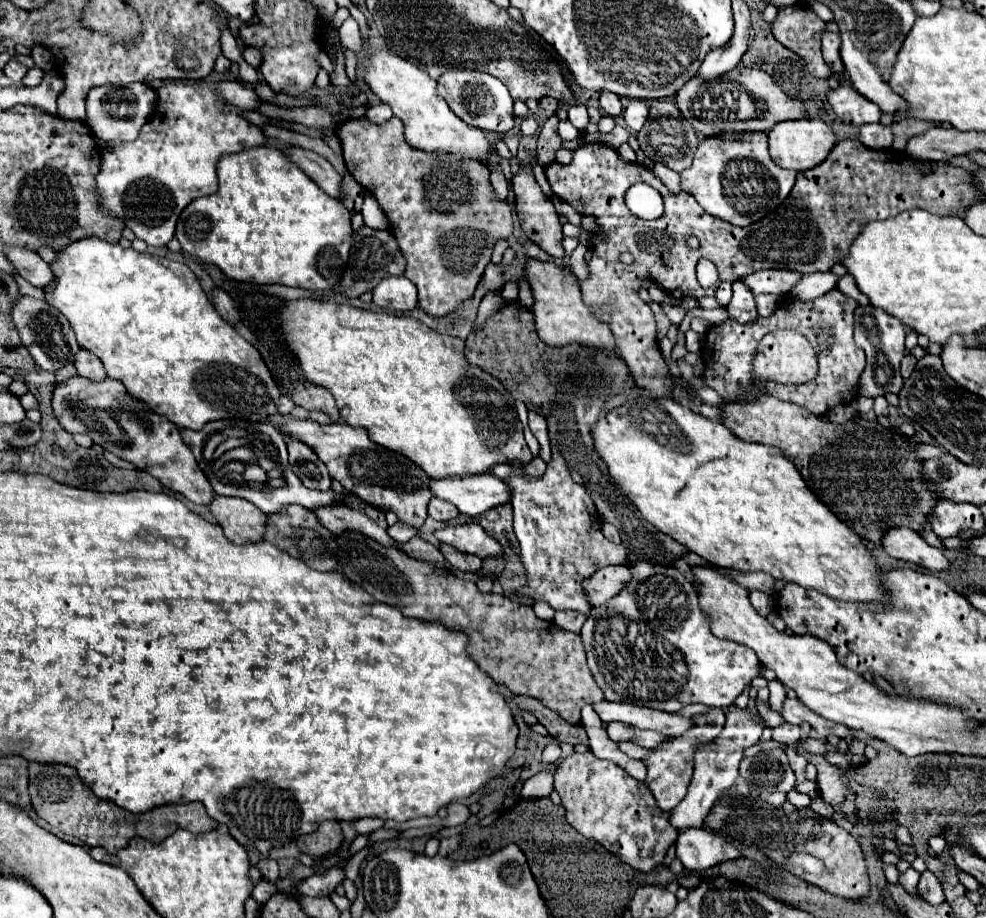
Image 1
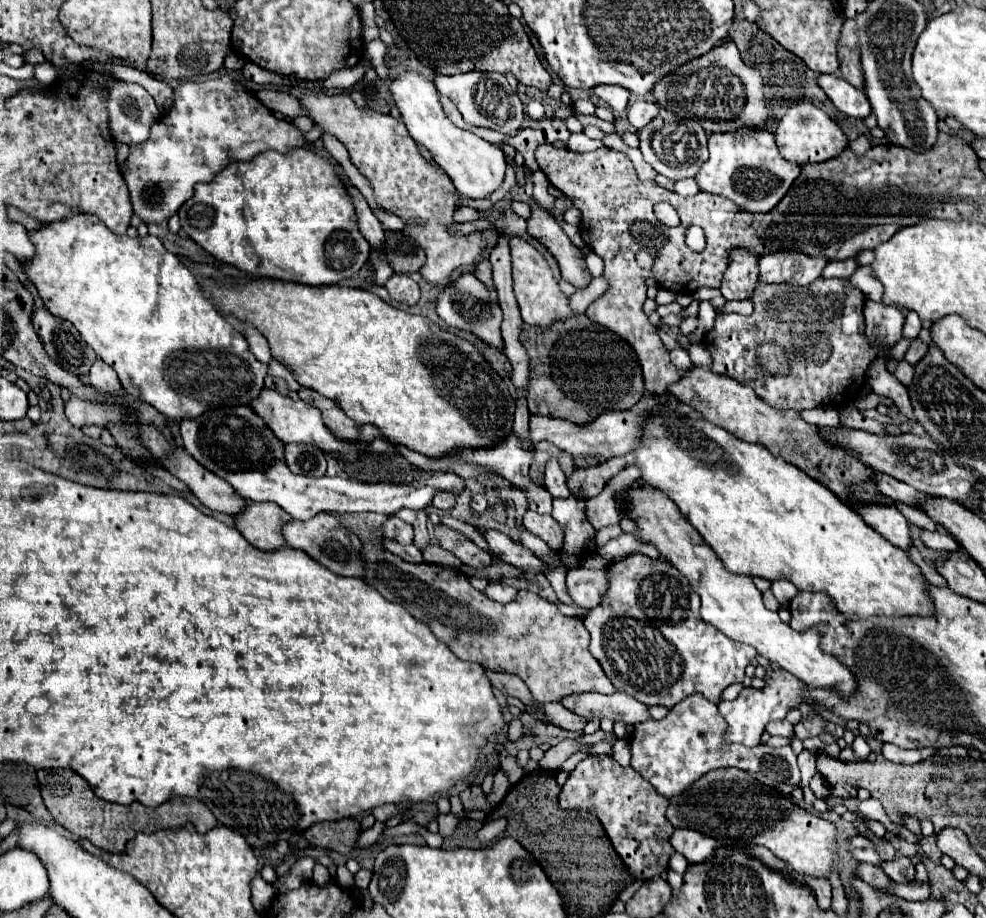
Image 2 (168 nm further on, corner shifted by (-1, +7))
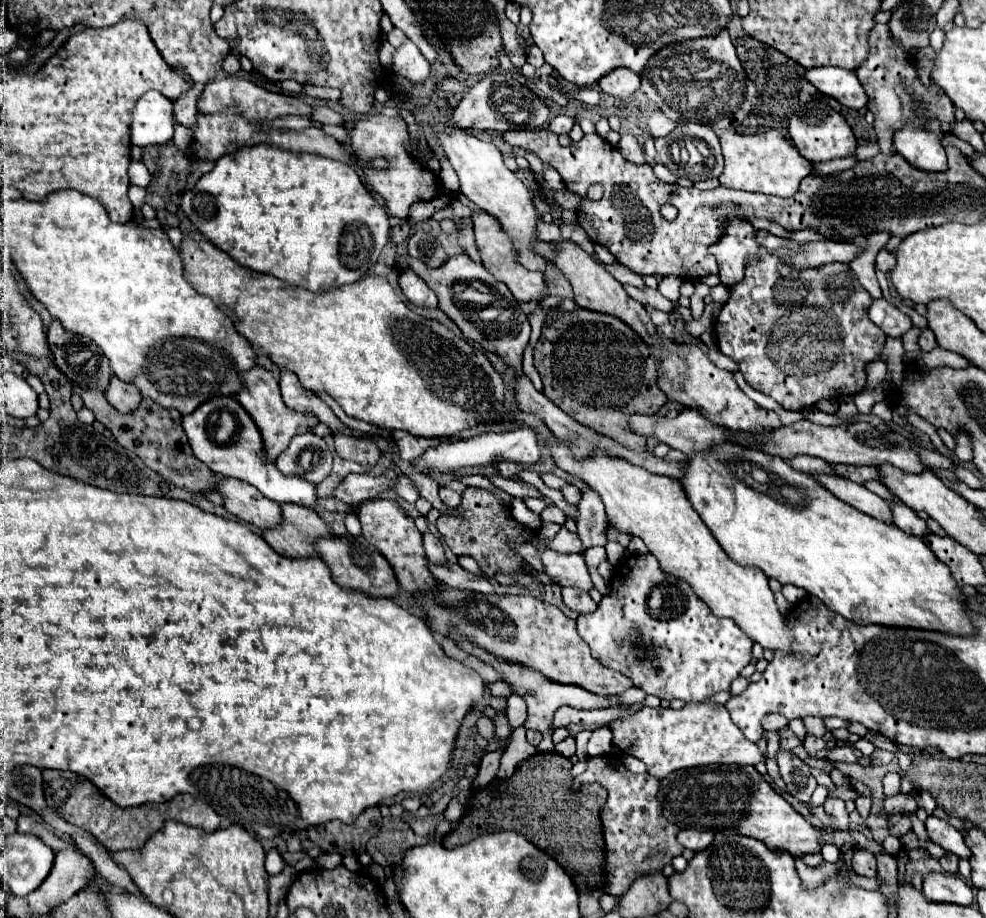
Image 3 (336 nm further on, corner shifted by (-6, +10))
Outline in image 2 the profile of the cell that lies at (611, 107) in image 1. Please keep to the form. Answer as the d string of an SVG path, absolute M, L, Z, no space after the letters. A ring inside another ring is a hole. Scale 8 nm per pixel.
M596 86L594 94L598 98L602 98L616 114L626 110L628 98L630 98L630 92L626 88L618 88L618 86Z

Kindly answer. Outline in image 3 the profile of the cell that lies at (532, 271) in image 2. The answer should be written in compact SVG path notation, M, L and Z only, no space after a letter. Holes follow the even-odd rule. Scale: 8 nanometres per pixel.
M473 211L471 215L473 219L473 227L475 227L475 243L477 243L477 249L479 249L479 255L481 255L481 263L483 267L497 277L497 281L505 283L511 293L515 295L517 301L531 301L531 299L543 299L545 297L545 291L547 291L547 283L543 279L543 273L539 271L527 271L513 255L511 251L511 241L507 237L507 233L499 227L497 219L495 217L489 217L487 213L483 211Z

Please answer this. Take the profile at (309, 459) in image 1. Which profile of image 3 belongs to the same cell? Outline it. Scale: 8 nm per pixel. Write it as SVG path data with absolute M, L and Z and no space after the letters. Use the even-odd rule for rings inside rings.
M315 433L295 435L289 447L277 457L277 467L283 473L299 475L313 485L321 483L331 473L331 451Z

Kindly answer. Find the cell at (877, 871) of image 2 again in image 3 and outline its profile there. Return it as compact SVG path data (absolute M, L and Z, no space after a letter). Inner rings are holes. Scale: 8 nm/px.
M855 847L853 849L853 857L851 857L851 869L857 873L857 875L863 875L863 877L875 877L875 855L869 853L867 849L861 849L861 847Z

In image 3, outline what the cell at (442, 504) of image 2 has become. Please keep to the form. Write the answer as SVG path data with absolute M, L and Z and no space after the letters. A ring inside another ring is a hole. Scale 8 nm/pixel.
M441 487L439 489L439 497L441 497L443 505L449 507L449 509L457 509L457 505L461 503L461 495L455 493L453 489L447 489L447 487Z

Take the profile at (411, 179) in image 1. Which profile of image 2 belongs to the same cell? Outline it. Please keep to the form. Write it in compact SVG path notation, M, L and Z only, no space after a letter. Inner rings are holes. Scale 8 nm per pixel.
M304 92L298 100L322 130L334 134L346 146L352 164L370 180L378 206L408 222L402 232L426 252L426 264L420 268L420 276L426 282L432 286L446 286L454 270L472 270L482 260L486 238L480 230L466 236L448 230L454 226L454 212L468 198L454 188L454 182L438 164L428 162L420 154L400 120L384 112L374 112L372 108L360 108L346 94L328 96L324 92Z

